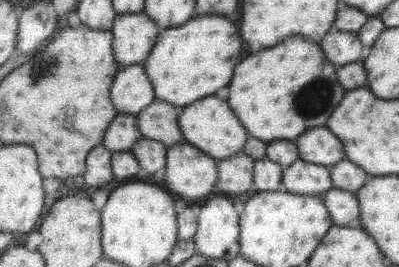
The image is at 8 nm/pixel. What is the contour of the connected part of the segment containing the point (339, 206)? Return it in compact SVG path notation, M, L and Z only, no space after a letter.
M333 187L322 196L334 226L348 227L359 220L360 206L353 192Z

